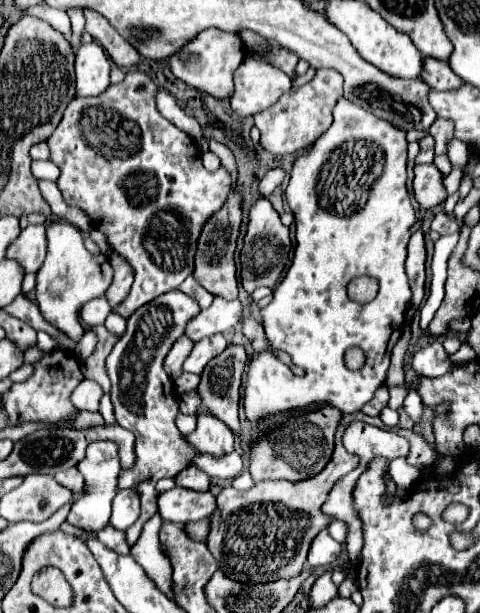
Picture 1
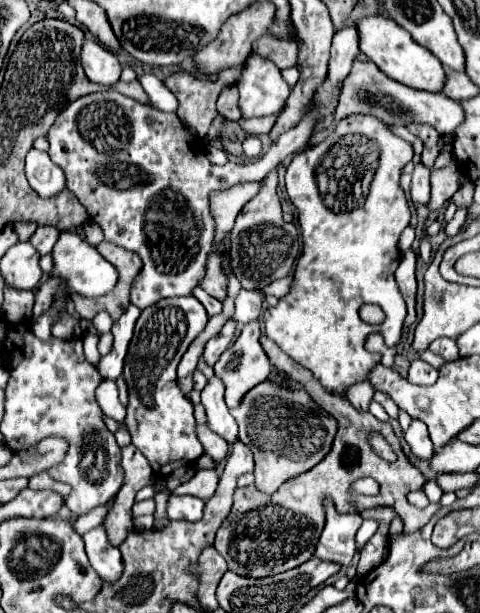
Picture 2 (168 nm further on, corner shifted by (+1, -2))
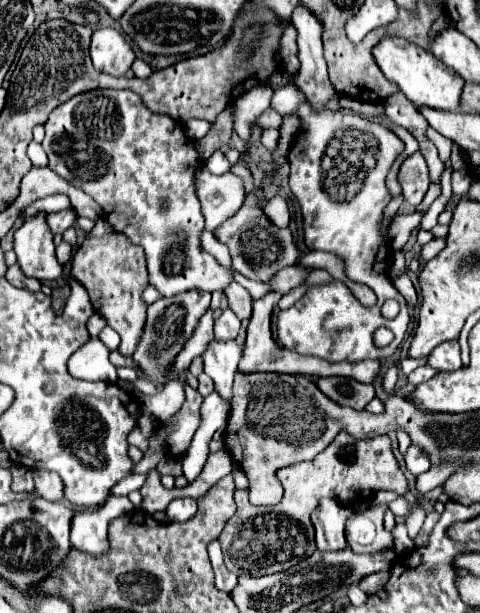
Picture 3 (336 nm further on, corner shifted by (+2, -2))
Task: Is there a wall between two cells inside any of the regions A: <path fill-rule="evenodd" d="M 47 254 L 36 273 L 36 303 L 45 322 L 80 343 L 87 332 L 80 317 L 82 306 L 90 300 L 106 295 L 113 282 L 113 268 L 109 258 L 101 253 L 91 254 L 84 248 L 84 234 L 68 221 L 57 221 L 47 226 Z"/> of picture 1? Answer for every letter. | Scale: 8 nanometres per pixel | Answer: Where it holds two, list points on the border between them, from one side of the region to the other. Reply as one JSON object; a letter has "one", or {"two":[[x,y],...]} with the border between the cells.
{"A":"one"}

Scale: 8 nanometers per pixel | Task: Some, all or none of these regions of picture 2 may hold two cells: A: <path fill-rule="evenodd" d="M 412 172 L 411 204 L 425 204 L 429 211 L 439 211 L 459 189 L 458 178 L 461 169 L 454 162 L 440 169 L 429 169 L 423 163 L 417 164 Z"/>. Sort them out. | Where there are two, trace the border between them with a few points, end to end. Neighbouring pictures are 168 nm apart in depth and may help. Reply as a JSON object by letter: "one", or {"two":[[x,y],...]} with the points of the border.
{"A":{"two":[[432,169],[429,175],[430,196],[428,205]]}}

